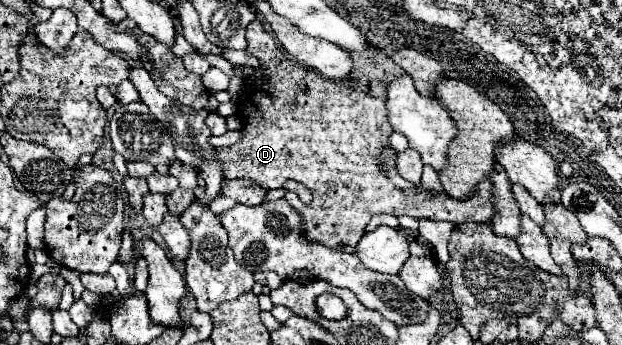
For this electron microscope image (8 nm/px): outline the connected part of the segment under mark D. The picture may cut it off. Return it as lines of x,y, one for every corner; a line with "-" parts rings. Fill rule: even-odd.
252,20
248,24
246,40
246,52
260,60
260,68
254,70
254,82
250,78
244,80
242,96
236,102
236,116
242,120
242,138
230,148
216,148
216,158
222,162
222,176
226,180
248,178
266,190
280,188
286,180
304,184
314,196
310,218
304,218
306,238
338,252
354,252
354,244
364,234
366,224
374,214
380,212
394,216
406,214
416,220
446,220
452,224
488,222
488,212
492,210
488,180
476,184
472,198
468,196
466,200
456,200
444,192
426,190
422,184
414,186
412,194
406,194
384,176
384,172
378,168
378,162
382,152
390,148
388,138
392,128
388,124
388,112
382,98
374,98
358,88
350,88
348,84
322,78
320,72
300,66
296,60
286,56
276,36
272,36
272,32
268,32
260,20

